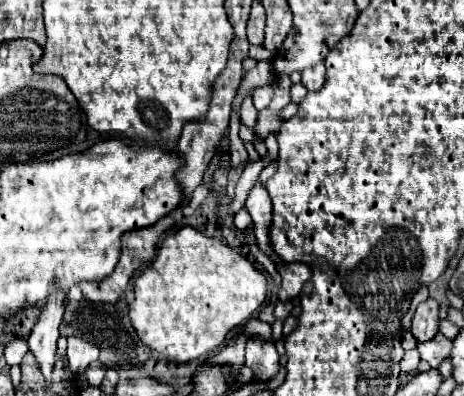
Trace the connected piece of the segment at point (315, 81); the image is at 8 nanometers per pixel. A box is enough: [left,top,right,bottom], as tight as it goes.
[302,64,326,92]

